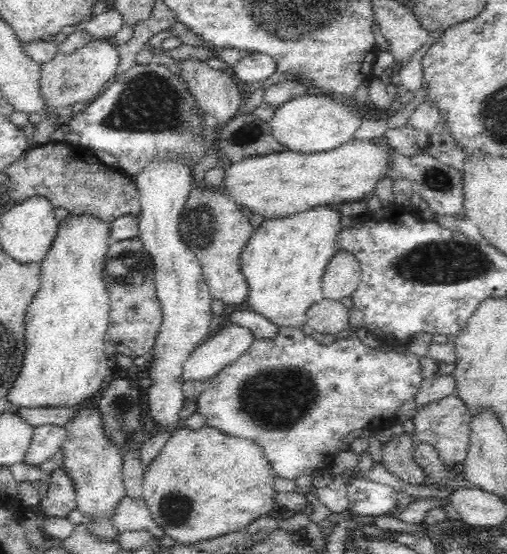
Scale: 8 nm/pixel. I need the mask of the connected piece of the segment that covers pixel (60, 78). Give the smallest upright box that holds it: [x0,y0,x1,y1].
[39,39,120,111]

